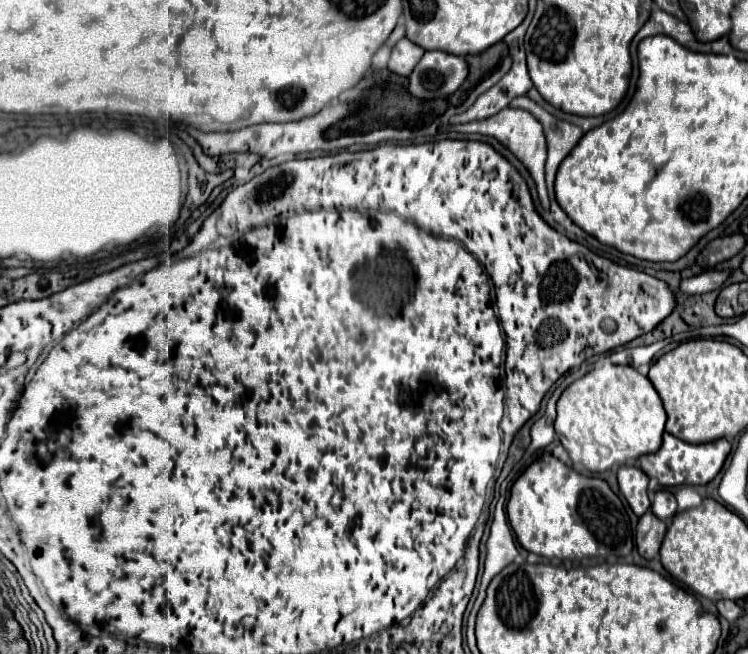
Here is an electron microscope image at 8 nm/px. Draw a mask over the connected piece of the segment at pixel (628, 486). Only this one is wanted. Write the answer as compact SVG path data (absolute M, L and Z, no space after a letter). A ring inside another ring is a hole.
M620 467L618 469L618 485L620 493L626 497L630 503L632 511L640 517L650 509L650 499L648 499L648 475L640 471L638 467Z

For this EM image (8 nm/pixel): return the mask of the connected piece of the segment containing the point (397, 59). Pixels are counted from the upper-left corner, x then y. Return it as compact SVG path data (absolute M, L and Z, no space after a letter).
M402 39L402 41L398 41L398 45L392 49L392 57L390 57L390 61L388 61L388 69L394 71L394 73L398 73L398 75L408 77L408 75L414 71L416 61L420 61L424 53L426 53L426 51L424 51L422 47L416 47L412 41Z

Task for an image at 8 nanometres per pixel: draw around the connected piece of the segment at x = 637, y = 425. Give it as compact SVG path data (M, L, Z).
M612 363L594 367L562 393L554 423L556 437L568 449L572 461L592 473L654 453L662 443L664 425L666 411L650 379L630 365Z

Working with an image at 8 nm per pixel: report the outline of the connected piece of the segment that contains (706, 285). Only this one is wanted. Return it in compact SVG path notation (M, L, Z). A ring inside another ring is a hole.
M710 269L710 271L704 271L692 279L684 279L680 289L684 293L708 293L708 291L714 291L714 289L720 289L724 285L724 281L730 277L730 271L724 269L724 271L716 271L716 269Z

